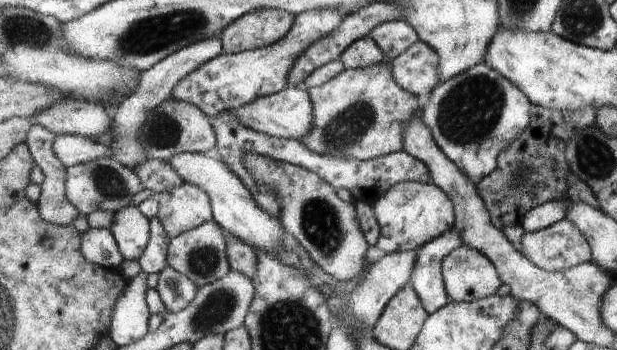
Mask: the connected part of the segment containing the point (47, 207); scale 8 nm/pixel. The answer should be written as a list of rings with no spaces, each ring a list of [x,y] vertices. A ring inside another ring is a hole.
[[[34,124],[33,129],[29,131],[29,137],[26,141],[29,146],[29,151],[31,151],[33,159],[35,159],[35,163],[37,163],[37,166],[41,169],[45,177],[41,183],[42,193],[41,199],[38,201],[39,211],[42,212],[43,219],[46,219],[49,223],[58,226],[73,226],[73,221],[75,221],[79,215],[82,215],[82,213],[69,201],[69,199],[67,199],[67,167],[55,153],[55,138],[56,135],[51,133],[49,129]]]

